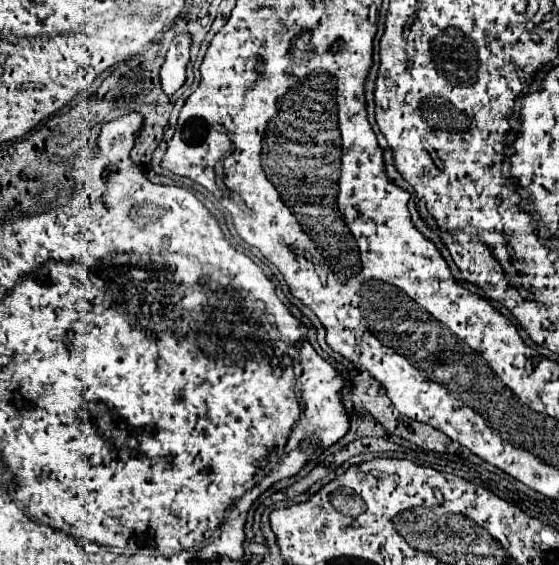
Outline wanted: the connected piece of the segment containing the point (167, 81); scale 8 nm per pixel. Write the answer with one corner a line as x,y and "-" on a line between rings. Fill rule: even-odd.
179,33
167,51
167,59
161,67
161,85
167,95
173,95
185,83
185,67
189,63
191,35

